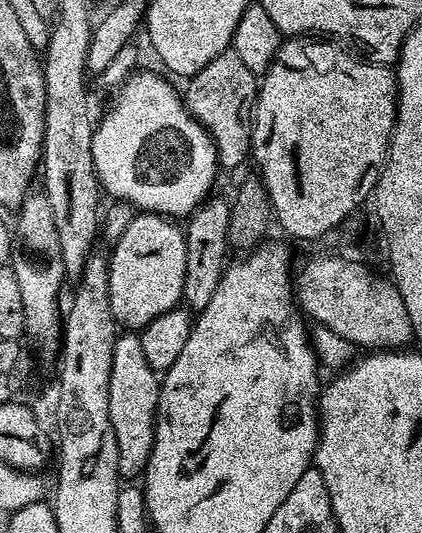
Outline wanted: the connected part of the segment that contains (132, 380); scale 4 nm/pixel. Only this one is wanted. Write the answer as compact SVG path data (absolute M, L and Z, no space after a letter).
M131 330L116 335L109 374L109 418L117 438L120 477L135 478L135 475L138 477L147 471L155 441L155 414L159 410L160 383L155 369L149 366L149 362L145 362L145 352L141 350L138 335Z

